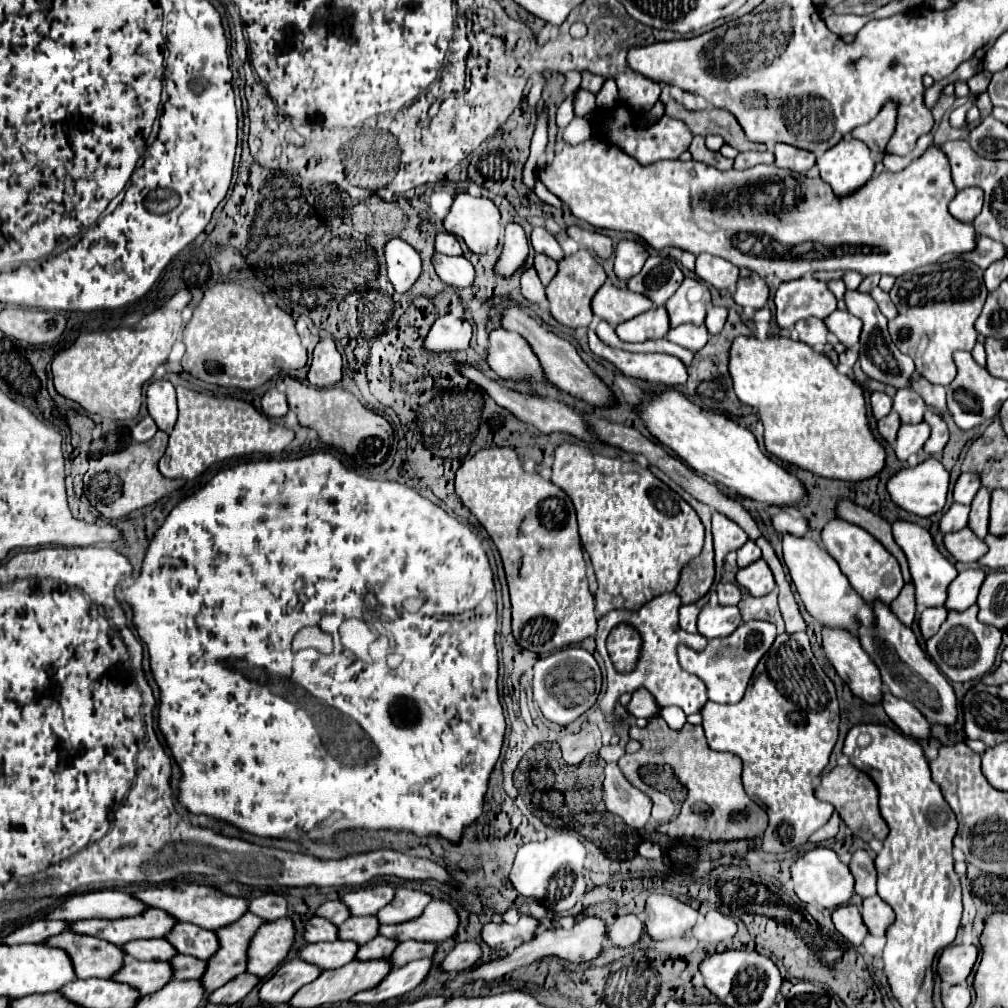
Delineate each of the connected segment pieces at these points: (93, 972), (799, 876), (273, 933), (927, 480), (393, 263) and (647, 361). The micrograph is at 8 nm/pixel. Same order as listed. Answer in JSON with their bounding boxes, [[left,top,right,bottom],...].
[[43,930,123,978],[791,848,855,908],[247,918,295,978],[887,458,949,518],[383,238,421,292],[589,330,687,388]]

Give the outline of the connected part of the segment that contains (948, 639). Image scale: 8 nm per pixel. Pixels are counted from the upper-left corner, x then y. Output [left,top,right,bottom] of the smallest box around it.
[927,604,1001,682]

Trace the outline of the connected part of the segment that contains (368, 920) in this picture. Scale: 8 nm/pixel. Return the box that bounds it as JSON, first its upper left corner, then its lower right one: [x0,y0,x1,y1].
[337,916,379,946]

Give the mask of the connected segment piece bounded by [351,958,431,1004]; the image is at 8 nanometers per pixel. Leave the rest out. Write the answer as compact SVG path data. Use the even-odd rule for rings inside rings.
M431 958L415 960L415 962L405 964L401 968L393 968L393 972L389 972L389 976L385 976L385 980L381 984L377 984L375 988L371 988L367 992L355 994L351 998L351 1002L355 1002L355 1004L379 1004L379 1002L385 1002L389 998L403 996L425 980L429 968L431 968Z

